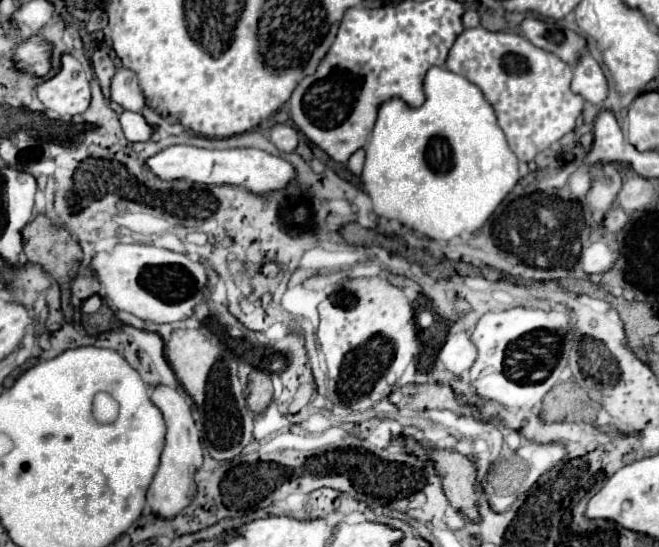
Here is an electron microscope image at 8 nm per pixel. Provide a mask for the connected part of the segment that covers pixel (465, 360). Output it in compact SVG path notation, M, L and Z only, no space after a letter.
M461 331L461 333L451 333L439 351L439 363L455 375L463 375L469 371L477 359L477 347L473 347L471 335Z

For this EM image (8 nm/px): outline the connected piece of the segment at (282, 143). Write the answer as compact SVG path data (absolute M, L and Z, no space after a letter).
M273 125L267 133L267 137L275 143L275 147L279 151L293 151L297 147L297 131L291 127L291 125Z

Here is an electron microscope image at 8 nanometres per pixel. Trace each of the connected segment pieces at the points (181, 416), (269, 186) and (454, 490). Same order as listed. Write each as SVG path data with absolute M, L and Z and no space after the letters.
M155 385L151 391L151 401L163 413L163 419L167 423L167 439L165 439L165 449L161 455L159 469L147 491L147 503L153 509L153 513L157 513L159 517L171 519L181 509L185 509L191 503L191 499L195 497L193 475L203 463L203 449L201 449L201 441L199 441L199 433L197 433L197 427L193 421L187 393L181 387Z
M173 145L163 149L161 153L147 159L147 167L161 179L187 179L207 185L241 185L257 195L265 195L273 189L285 187L293 177L293 167L283 161L281 157L275 157L261 149L201 149L191 145Z
M427 451L417 453L423 459L431 459L437 467L437 473L443 477L443 489L453 509L461 511L465 517L477 523L479 509L477 509L477 465L471 457L455 453L455 451Z

